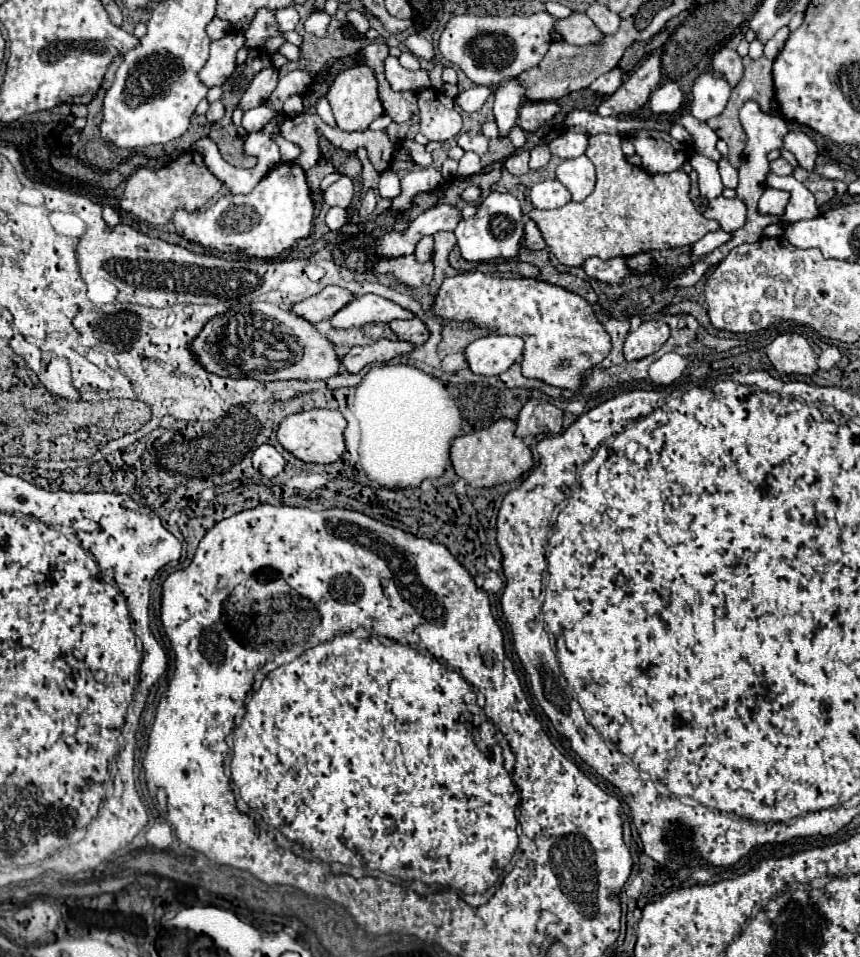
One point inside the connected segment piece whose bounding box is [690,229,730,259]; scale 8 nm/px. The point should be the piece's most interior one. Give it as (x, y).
(710, 241)

